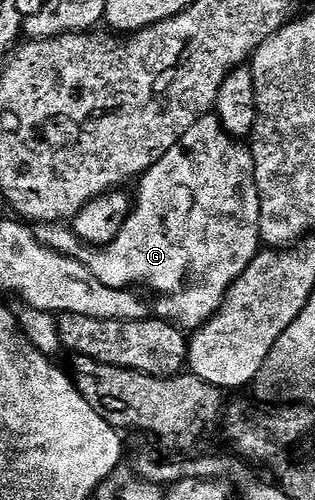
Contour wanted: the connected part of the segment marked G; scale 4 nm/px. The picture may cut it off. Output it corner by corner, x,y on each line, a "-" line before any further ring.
208,114
193,122
182,138
138,177
138,184
139,193
134,193
131,213
108,244
92,246
62,221
38,223
33,230
35,236
46,248
81,262
91,271
93,278
105,286
151,287
153,291
160,292
163,297
156,302
155,308
153,304
153,312
158,319
167,320
180,330
200,328
218,310
231,283
261,251
261,202
251,149
227,133
215,114

